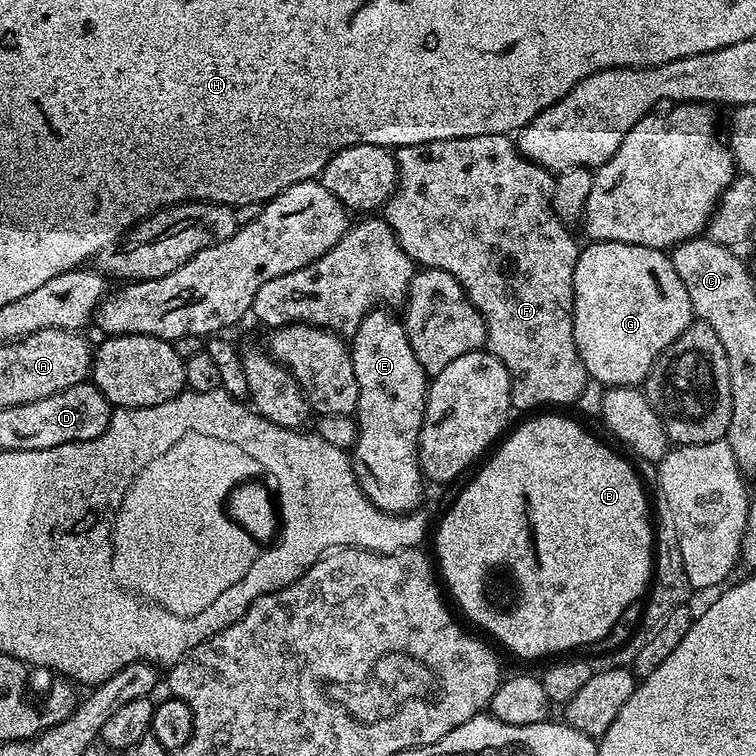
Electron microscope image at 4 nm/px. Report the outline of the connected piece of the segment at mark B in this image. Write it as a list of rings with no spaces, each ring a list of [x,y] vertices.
[[[548,414],[533,415],[536,416],[533,420],[518,425],[512,433],[509,431],[499,441],[495,451],[475,469],[476,477],[457,494],[452,509],[441,518],[440,525],[437,528],[435,525],[434,528],[438,572],[442,580],[444,575],[443,583],[446,588],[448,583],[448,588],[456,599],[455,607],[460,607],[481,628],[481,633],[489,632],[502,647],[509,648],[514,655],[521,656],[524,660],[536,660],[551,652],[568,654],[571,653],[568,652],[571,648],[584,650],[590,642],[598,642],[598,638],[606,635],[610,626],[622,618],[622,610],[637,603],[641,599],[639,596],[643,597],[649,591],[654,571],[654,527],[648,521],[648,496],[644,493],[644,484],[640,481],[639,474],[614,449],[607,448],[598,437],[591,436],[578,421],[571,420],[568,416],[544,415]]]

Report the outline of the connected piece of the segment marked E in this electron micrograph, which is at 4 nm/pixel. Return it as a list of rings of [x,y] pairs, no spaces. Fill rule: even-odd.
[[[383,307],[372,309],[362,318],[355,336],[350,340],[354,378],[358,378],[358,406],[354,413],[356,421],[356,441],[350,449],[352,469],[358,478],[358,486],[370,498],[374,506],[383,512],[393,512],[403,516],[406,512],[415,512],[421,507],[426,481],[420,470],[420,431],[422,418],[426,410],[430,377],[422,370],[414,350],[410,350],[408,335],[403,323],[391,316],[391,311]]]

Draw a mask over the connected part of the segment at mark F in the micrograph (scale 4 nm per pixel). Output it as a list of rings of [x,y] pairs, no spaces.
[[[478,134],[470,138],[450,138],[449,140],[439,140],[438,142],[426,142],[425,144],[415,144],[414,146],[402,146],[395,149],[394,155],[396,157],[396,170],[398,173],[398,183],[396,190],[393,192],[392,197],[389,198],[387,204],[382,209],[382,218],[392,228],[392,233],[396,236],[396,240],[402,246],[402,250],[411,258],[413,265],[419,266],[421,269],[437,268],[438,270],[446,270],[446,274],[450,274],[455,280],[460,283],[462,290],[470,298],[470,302],[482,314],[484,325],[488,331],[488,339],[486,341],[487,351],[492,352],[502,362],[502,366],[506,366],[506,370],[510,374],[510,386],[512,387],[512,407],[519,410],[519,408],[536,408],[532,410],[544,410],[547,404],[572,404],[584,392],[584,387],[590,384],[590,377],[586,366],[582,362],[582,358],[576,349],[574,342],[574,322],[572,321],[572,307],[574,306],[574,266],[580,257],[581,245],[576,244],[574,237],[568,233],[569,228],[565,221],[559,220],[556,212],[552,208],[552,191],[554,190],[554,176],[544,169],[540,164],[534,164],[532,161],[526,159],[516,146],[515,139],[511,135],[503,136],[502,134]]]

